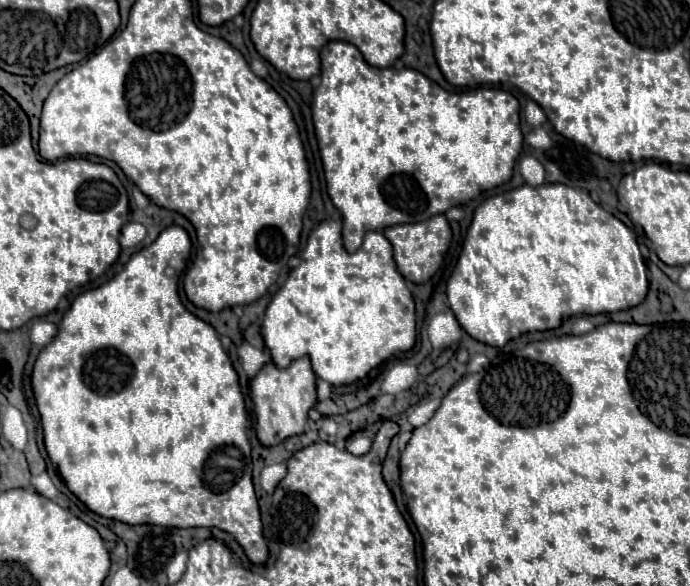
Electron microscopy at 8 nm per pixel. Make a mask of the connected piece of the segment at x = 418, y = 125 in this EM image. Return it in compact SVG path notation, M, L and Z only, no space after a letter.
M328 41L320 51L320 61L322 61L322 73L320 73L322 83L314 91L312 121L314 121L314 131L316 131L316 141L318 141L322 165L324 165L328 195L344 219L342 239L344 239L344 247L348 253L354 253L360 249L362 239L368 231L382 231L392 225L426 221L426 219L438 215L438 213L444 213L456 205L464 205L464 203L476 199L484 191L490 191L490 189L510 181L512 171L514 171L514 163L516 163L520 149L522 149L522 131L520 131L520 115L518 115L520 105L512 93L502 91L502 89L488 89L488 87L472 89L470 93L448 93L438 83L424 77L420 71L414 71L414 69L396 71L392 67L386 67L386 69L370 67L364 61L362 53L352 43L346 43L346 41Z

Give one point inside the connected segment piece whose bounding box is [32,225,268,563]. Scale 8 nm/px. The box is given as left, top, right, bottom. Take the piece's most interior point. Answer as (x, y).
(136, 397)

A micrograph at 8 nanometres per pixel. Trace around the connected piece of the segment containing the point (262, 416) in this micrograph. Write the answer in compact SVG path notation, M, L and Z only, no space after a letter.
M300 357L286 369L278 369L272 363L264 365L250 381L250 399L256 419L256 437L264 447L274 447L288 437L302 435L308 411L316 405L316 375L312 373L310 359Z

